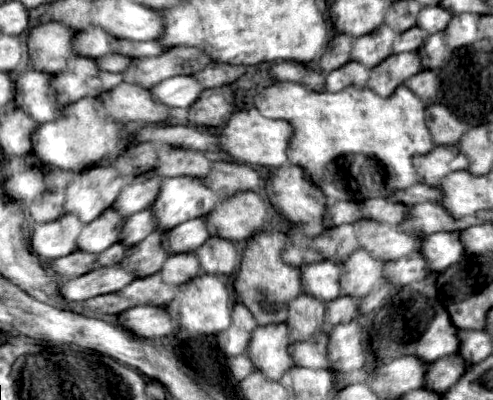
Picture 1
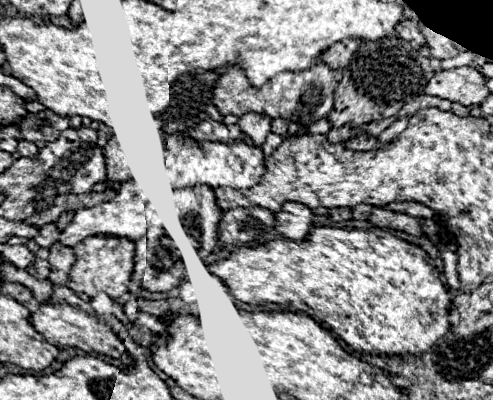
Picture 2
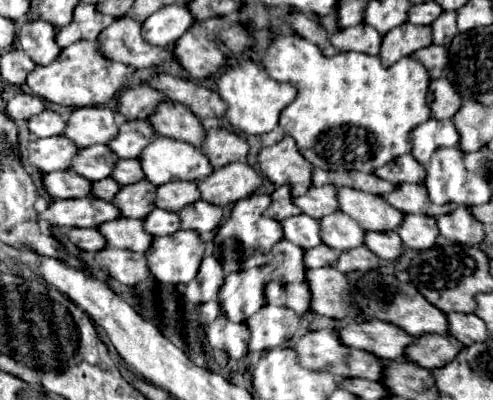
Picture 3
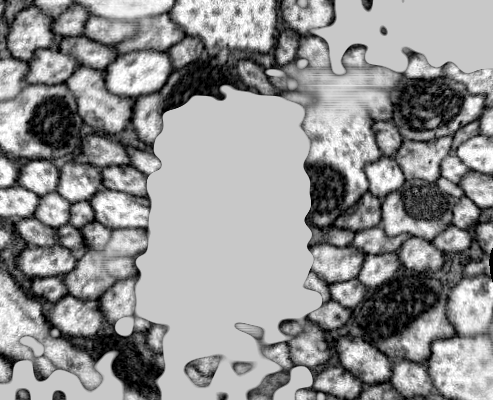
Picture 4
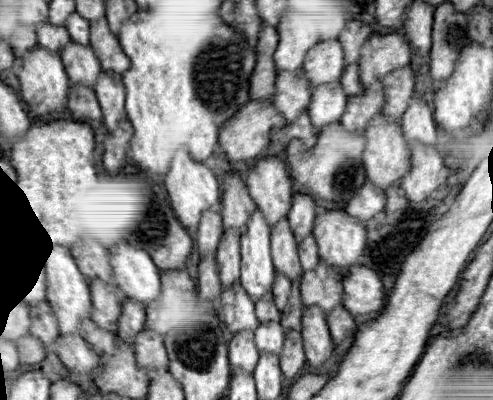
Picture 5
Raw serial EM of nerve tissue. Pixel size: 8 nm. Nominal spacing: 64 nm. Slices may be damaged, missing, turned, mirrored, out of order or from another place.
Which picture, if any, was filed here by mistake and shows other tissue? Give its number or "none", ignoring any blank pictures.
2

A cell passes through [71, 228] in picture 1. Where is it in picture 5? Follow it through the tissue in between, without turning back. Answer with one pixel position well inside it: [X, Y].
[267, 377]

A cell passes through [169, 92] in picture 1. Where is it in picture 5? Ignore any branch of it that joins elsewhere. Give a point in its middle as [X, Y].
[136, 272]

